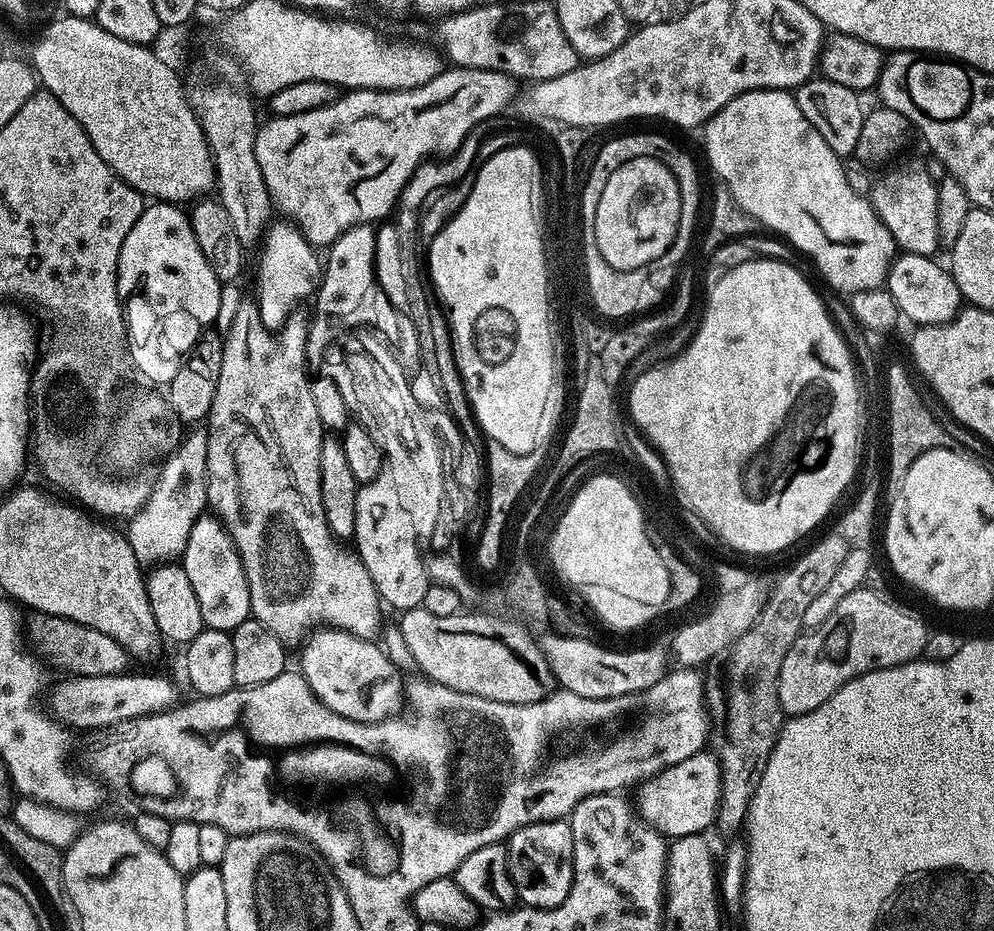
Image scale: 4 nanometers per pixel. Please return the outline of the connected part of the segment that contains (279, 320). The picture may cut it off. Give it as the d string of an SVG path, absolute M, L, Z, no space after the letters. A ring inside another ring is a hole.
M291 222L273 223L265 233L262 260L256 274L254 298L259 306L262 324L278 333L293 319L292 311L317 291L322 279L322 256Z

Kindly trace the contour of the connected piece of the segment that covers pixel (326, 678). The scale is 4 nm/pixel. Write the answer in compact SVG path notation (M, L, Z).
M321 626L303 641L300 650L299 672L334 714L359 724L377 724L401 711L406 700L405 677L376 640L363 640L341 628Z

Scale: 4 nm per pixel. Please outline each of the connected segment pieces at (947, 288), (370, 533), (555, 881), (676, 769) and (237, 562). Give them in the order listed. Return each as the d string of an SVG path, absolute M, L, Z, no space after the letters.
M909 252L897 255L892 261L891 268L888 269L888 278L886 281L886 291L892 296L896 303L899 315L906 321L913 320L916 326L943 326L952 323L962 307L962 297L958 286L954 282L951 271L944 268L931 256L919 256Z
M381 474L377 480L359 485L358 498L354 502L354 530L354 551L374 578L381 601L387 607L389 604L399 610L421 607L430 579L424 568L424 556L414 522L401 505L391 475Z
M567 819L539 820L522 826L506 841L508 869L521 905L557 908L566 902L574 878L574 834Z
M705 750L691 756L686 762L680 762L678 766L672 766L661 772L659 776L653 776L639 785L640 792L634 799L635 807L644 821L657 829L668 838L679 838L682 836L699 836L707 833L708 827L717 823L720 810L720 799L723 794L724 772L720 769L719 759Z
M205 514L198 518L186 542L182 567L186 570L186 578L190 578L190 586L194 586L198 606L202 606L202 618L206 628L222 630L230 634L252 616L246 570L236 544L224 528L224 523L220 521L219 516Z

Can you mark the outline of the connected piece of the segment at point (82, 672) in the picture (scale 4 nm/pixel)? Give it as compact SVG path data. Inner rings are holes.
M32 612L26 620L26 636L41 661L73 676L118 676L129 671L130 655L110 634L82 626L73 620L51 616L45 612Z

